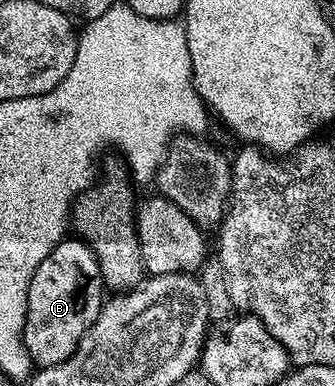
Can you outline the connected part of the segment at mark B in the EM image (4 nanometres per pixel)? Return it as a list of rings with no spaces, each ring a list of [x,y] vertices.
[[[64,239],[60,241],[57,247],[53,247],[53,251],[49,251],[49,255],[45,255],[45,259],[41,259],[41,267],[37,267],[37,271],[33,271],[33,279],[29,283],[23,342],[29,351],[32,362],[39,367],[65,363],[65,359],[69,359],[69,355],[73,355],[73,351],[85,335],[85,331],[89,331],[89,327],[97,319],[104,300],[105,286],[101,267],[97,263],[97,255],[81,240]]]

